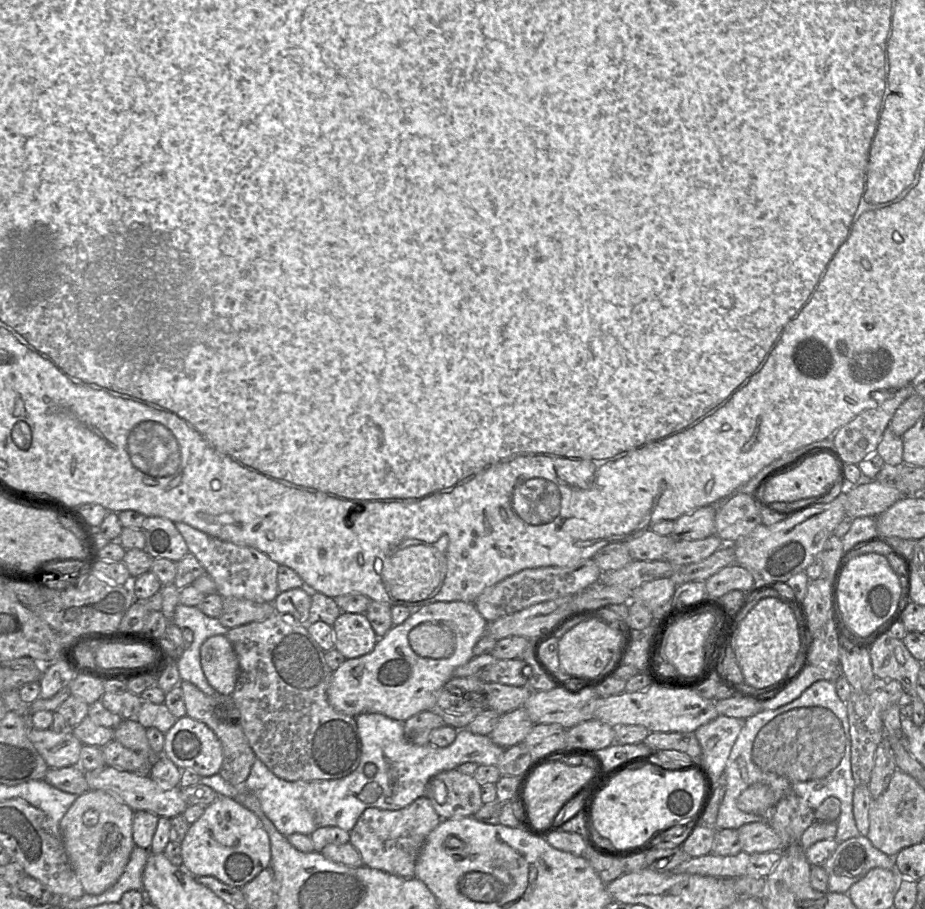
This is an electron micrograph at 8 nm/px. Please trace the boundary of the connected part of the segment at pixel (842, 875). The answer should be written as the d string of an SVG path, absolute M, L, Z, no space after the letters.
M859 835L840 842L822 866L828 875L828 891L847 893L854 883L863 878L873 868L895 870L895 856L888 856L877 849L867 836Z

